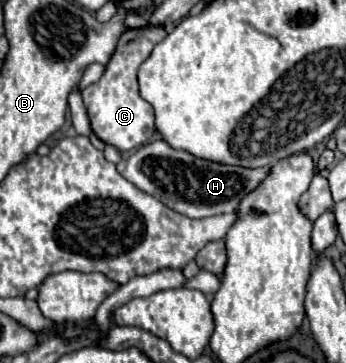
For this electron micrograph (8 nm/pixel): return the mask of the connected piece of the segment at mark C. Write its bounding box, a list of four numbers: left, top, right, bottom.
[82,27,166,151]

